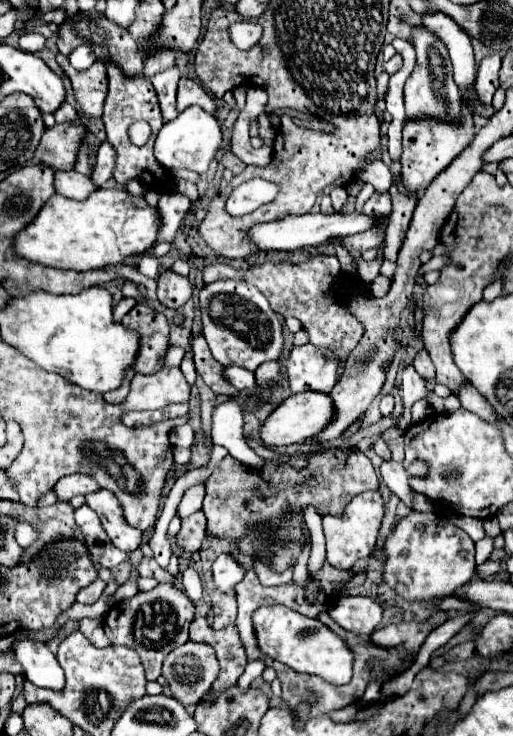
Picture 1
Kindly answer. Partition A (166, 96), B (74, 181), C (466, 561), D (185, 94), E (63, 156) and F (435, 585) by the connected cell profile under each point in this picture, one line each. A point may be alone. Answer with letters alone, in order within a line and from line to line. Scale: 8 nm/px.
A
B
C F
D
E

